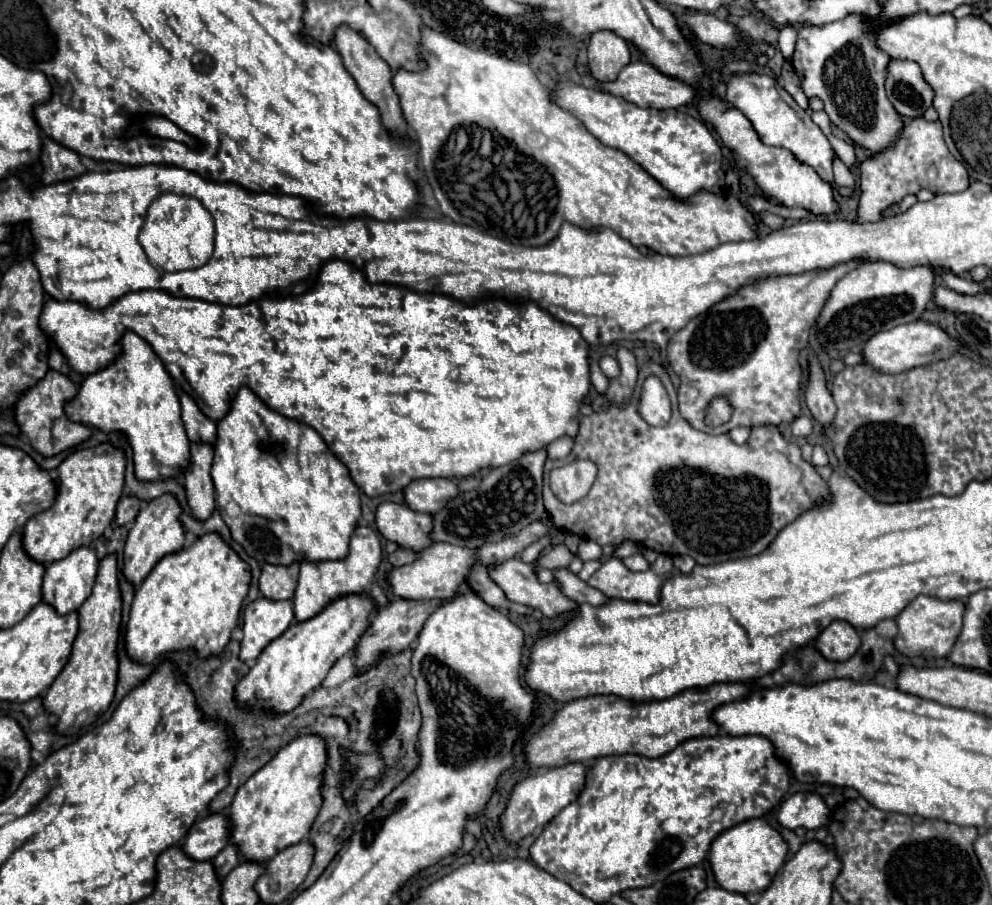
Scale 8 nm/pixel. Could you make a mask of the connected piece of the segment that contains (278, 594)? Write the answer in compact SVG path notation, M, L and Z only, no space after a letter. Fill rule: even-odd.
M299 562L291 566L265 564L259 578L259 588L271 600L291 600L295 594L297 578L299 578Z

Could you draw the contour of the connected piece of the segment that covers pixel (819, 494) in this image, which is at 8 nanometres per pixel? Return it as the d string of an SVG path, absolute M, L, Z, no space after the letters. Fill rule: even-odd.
M661 364L641 366L637 388L641 388L641 382L653 374L659 376L659 380L663 380L663 386L667 388L673 406L673 416L667 426L663 428L649 426L639 416L639 394L635 394L625 408L611 406L603 414L595 412L591 416L585 416L581 420L579 436L575 440L571 454L557 462L547 460L543 500L549 516L553 518L559 530L573 532L579 538L595 540L601 546L605 544L617 546L623 540L631 540L669 556L677 554L693 556L697 564L719 564L727 560L757 556L759 552L763 552L763 548L767 548L767 544L771 544L771 540L775 540L775 536L787 524L791 524L791 520L795 520L795 516L807 512L807 508L811 508L815 500L827 500L827 482L817 474L813 464L801 458L799 446L783 440L775 426L753 428L747 444L743 446L733 444L727 434L711 436L699 432L681 418L677 410L677 392ZM583 458L589 458L591 462L597 464L599 468L597 482L583 500L563 504L559 498L555 498L555 494L549 488L549 472L559 464L569 464L573 460Z

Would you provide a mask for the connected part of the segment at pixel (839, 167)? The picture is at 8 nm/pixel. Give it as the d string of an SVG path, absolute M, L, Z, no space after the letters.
M835 155L833 159L834 180L839 186L854 187L856 181L847 166Z

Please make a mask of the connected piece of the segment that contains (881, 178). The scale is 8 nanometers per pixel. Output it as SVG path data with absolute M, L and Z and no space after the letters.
M913 118L903 126L901 134L885 150L865 158L859 166L859 212L857 220L875 222L883 218L883 212L899 204L907 194L917 194L921 188L931 190L933 194L945 192L963 192L969 186L967 168L955 160L943 140L941 122L929 122L925 118Z

